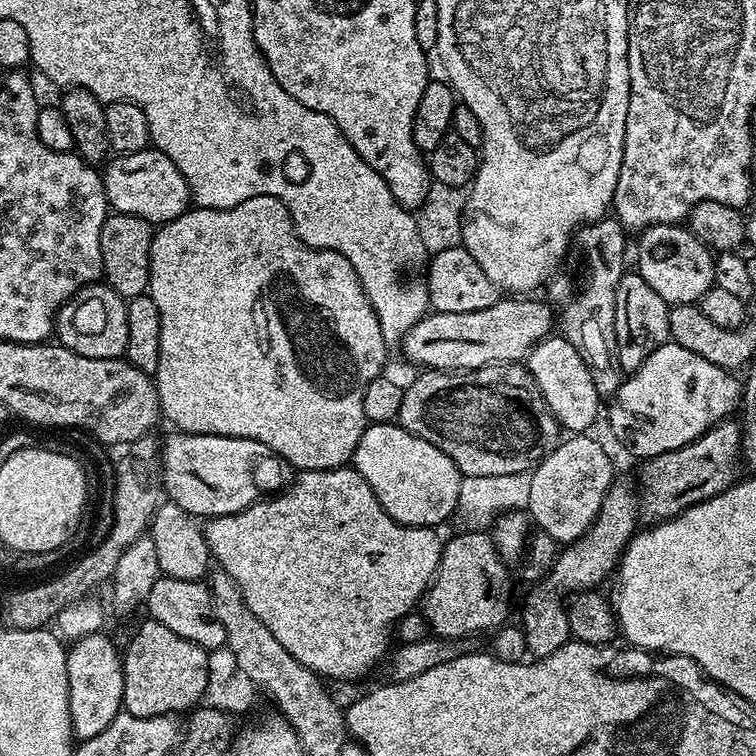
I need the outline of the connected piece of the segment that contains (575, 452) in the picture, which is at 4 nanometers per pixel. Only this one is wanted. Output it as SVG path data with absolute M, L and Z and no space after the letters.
M572 434L561 439L553 452L532 469L528 482L527 511L539 528L546 530L546 534L556 539L557 545L567 546L579 536L583 536L599 514L602 498L614 479L614 473L607 460L607 450L592 437L592 434Z

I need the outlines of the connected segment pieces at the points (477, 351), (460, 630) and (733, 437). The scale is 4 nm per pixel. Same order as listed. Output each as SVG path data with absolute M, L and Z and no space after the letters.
M506 296L483 310L467 311L463 314L437 311L427 313L404 336L402 349L404 348L408 359L435 371L468 371L490 364L517 363L527 357L534 345L551 335L556 324L552 306L547 301L532 299L536 298Z
M468 531L472 532L460 532L449 544L447 541L441 547L440 565L436 567L436 575L422 597L424 619L428 621L431 631L440 638L472 638L475 637L475 632L480 632L483 628L496 630L507 621L504 619L508 616L508 603L512 600L513 573L509 572L496 543L487 531Z
M732 418L722 420L694 442L643 461L642 512L643 515L649 516L649 521L659 522L669 520L672 516L679 516L690 506L706 502L737 483L736 467L741 467L742 464L740 450L742 428L734 421Z

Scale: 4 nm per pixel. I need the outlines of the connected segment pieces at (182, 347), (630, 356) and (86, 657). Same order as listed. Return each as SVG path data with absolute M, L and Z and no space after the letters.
M259 196L258 198L250 198L233 208L193 207L191 210L183 212L178 218L174 218L169 224L159 225L155 229L152 245L150 246L150 274L148 275L147 295L151 296L154 306L158 306L158 314L162 322L162 334L160 335L160 345L158 346L158 366L154 373L156 393L160 399L160 411L163 419L165 421L168 419L173 424L171 426L173 429L189 432L190 434L218 434L219 436L237 436L238 438L257 440L266 446L270 446L270 450L274 450L274 454L278 454L286 463L292 465L293 469L300 472L343 468L351 461L354 450L358 446L358 438L362 438L366 427L364 411L362 410L362 394L366 394L366 386L372 379L385 371L384 351L386 351L386 345L382 338L382 330L372 309L372 303L366 298L366 294L358 282L358 274L354 270L354 266L350 266L350 262L346 262L346 258L342 258L342 254L338 254L334 250L311 248L310 245L304 244L300 237L297 236L296 230L292 226L290 214L281 200L273 196Z
M635 270L625 271L618 282L616 291L616 313L614 314L614 334L618 338L618 362L626 374L634 373L654 350L658 350L670 340L669 304L661 298Z
M103 631L84 636L67 649L68 697L72 734L77 741L102 734L124 707L124 662L121 649Z

